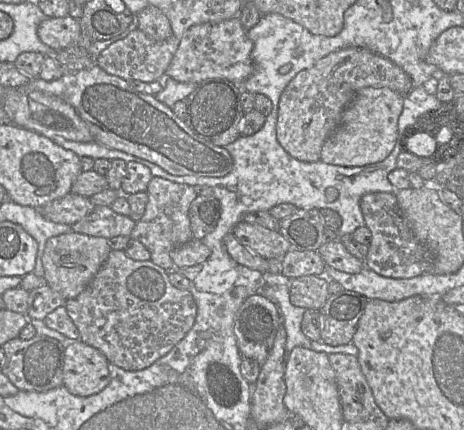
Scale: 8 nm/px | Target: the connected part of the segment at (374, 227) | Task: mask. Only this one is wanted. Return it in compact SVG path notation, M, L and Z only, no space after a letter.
M373 192L365 194L360 207L365 226L371 231L371 242L365 258L365 266L377 274L408 279L430 273L433 267L433 254L415 237L398 205L396 192Z

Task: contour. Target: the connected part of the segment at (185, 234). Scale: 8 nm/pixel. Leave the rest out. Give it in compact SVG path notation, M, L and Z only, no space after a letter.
M153 176L146 190L148 201L141 219L136 222L130 238L140 241L150 252L150 260L170 271L174 268L171 253L192 240L189 210L198 196L194 187Z

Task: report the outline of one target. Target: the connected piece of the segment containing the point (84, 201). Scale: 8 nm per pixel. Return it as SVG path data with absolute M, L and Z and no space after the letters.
M70 192L37 209L40 209L41 214L48 220L73 225L91 213L95 207L89 197Z

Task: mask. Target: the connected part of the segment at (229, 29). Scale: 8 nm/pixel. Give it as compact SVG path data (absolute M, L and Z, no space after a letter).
M239 16L219 23L194 25L182 35L165 77L195 84L207 79L225 79L234 84L242 84L253 71L252 49L253 42L249 39Z

